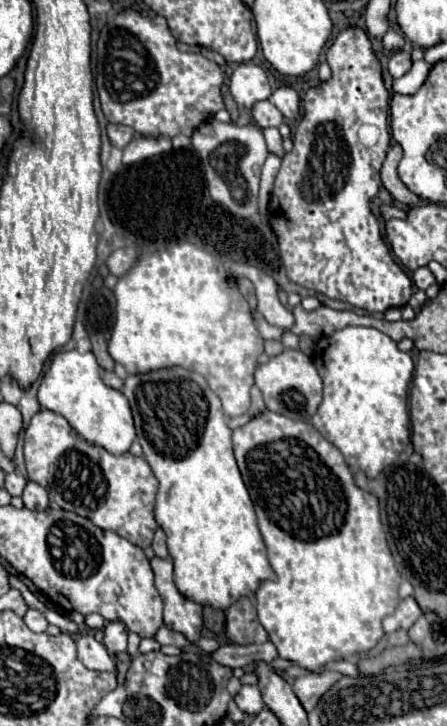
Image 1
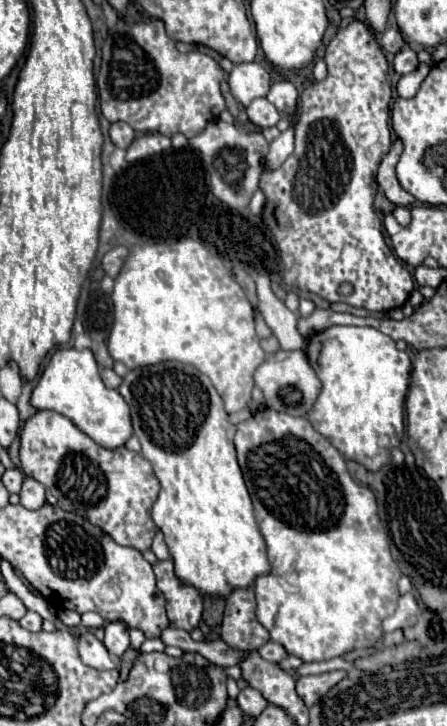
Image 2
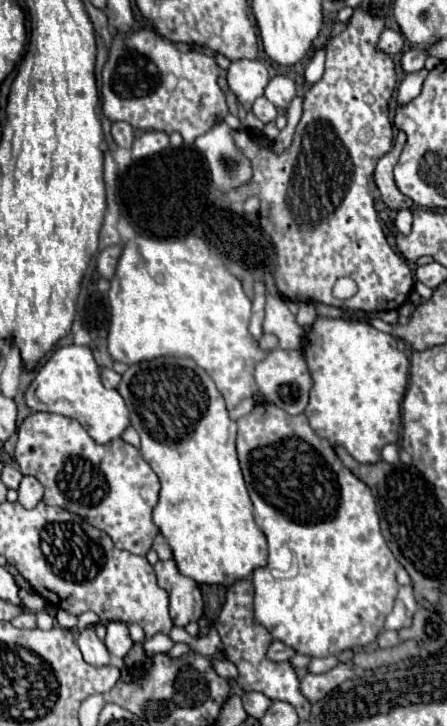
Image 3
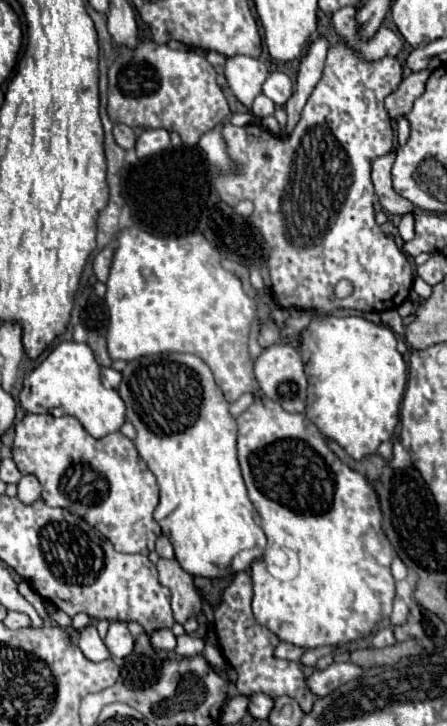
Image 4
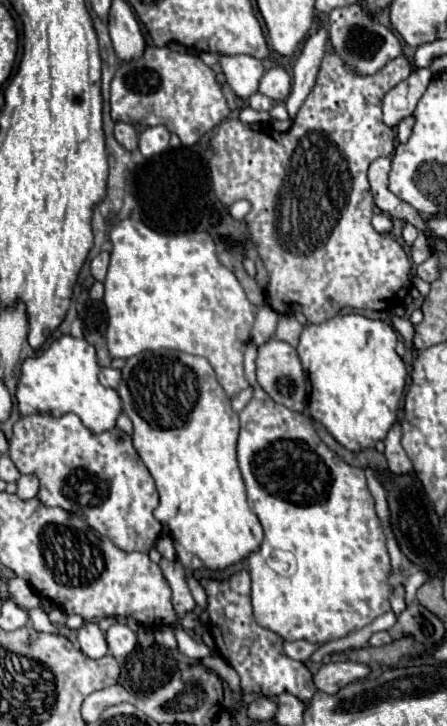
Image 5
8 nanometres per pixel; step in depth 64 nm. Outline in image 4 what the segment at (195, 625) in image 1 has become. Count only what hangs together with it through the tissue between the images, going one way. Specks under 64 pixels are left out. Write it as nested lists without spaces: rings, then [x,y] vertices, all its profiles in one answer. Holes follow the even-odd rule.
[[[160,559],[158,561],[160,582],[172,592],[172,611],[174,620],[184,624],[190,616],[200,612],[200,598],[194,590],[192,576],[176,562],[176,559]]]

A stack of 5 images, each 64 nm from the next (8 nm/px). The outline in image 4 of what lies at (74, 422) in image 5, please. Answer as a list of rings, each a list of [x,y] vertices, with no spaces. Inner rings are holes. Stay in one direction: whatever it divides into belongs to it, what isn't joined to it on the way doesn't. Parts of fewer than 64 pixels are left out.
[[[26,414],[22,422],[16,424],[12,458],[22,474],[34,474],[40,480],[42,500],[48,506],[60,506],[84,518],[90,526],[100,530],[118,552],[150,554],[154,550],[154,542],[162,534],[158,522],[152,518],[152,512],[158,506],[158,484],[134,448],[134,442],[122,432],[112,432],[98,440],[90,436],[74,416],[56,418],[52,414]]]

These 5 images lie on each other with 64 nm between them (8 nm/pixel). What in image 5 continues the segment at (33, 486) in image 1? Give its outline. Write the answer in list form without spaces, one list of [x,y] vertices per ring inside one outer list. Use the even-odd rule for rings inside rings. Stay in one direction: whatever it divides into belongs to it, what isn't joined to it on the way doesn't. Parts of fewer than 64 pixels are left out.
[[[28,474],[28,476],[20,476],[18,480],[18,498],[22,500],[28,500],[28,498],[34,498],[38,494],[38,478],[34,474]]]

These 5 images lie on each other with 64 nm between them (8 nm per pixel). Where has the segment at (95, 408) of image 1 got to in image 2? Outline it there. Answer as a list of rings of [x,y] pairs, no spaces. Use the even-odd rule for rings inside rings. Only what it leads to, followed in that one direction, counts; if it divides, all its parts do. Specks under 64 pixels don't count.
[[[56,350],[46,364],[36,388],[32,390],[30,404],[36,410],[54,410],[58,414],[64,414],[66,418],[76,422],[76,426],[80,426],[84,434],[88,434],[96,444],[104,448],[122,446],[132,434],[128,404],[118,394],[118,390],[110,390],[104,386],[100,378],[100,368],[90,350]]]

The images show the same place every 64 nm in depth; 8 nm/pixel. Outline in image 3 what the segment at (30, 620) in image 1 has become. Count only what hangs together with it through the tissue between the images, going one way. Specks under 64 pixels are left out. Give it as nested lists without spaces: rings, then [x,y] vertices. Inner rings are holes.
[[[18,614],[12,618],[12,626],[16,628],[36,628],[36,616],[34,614]]]

